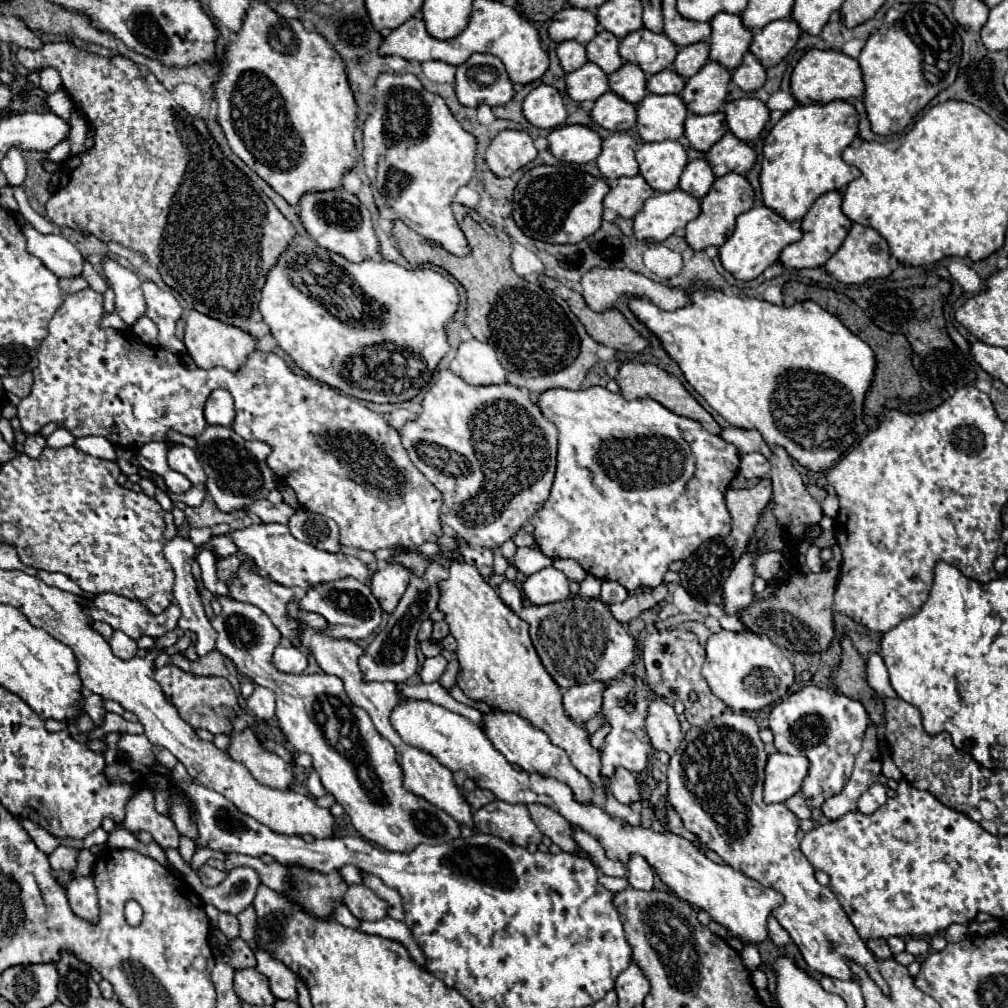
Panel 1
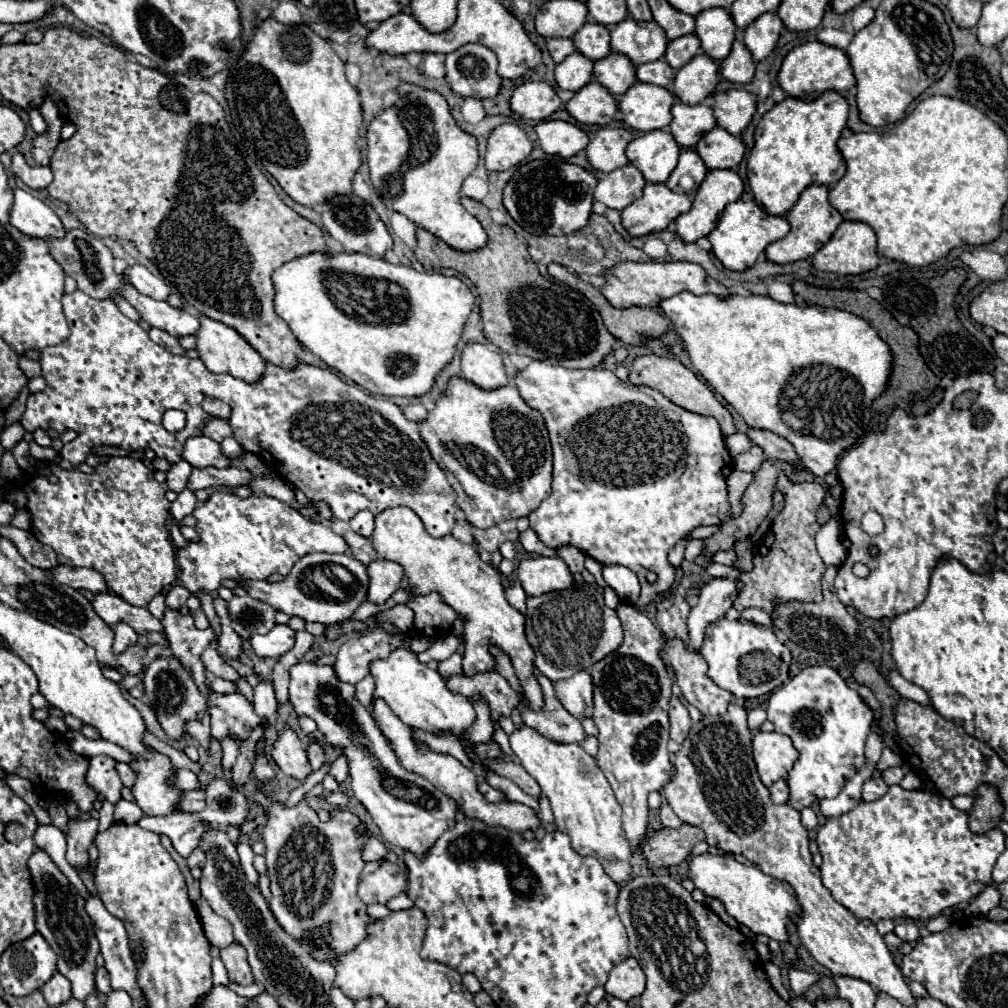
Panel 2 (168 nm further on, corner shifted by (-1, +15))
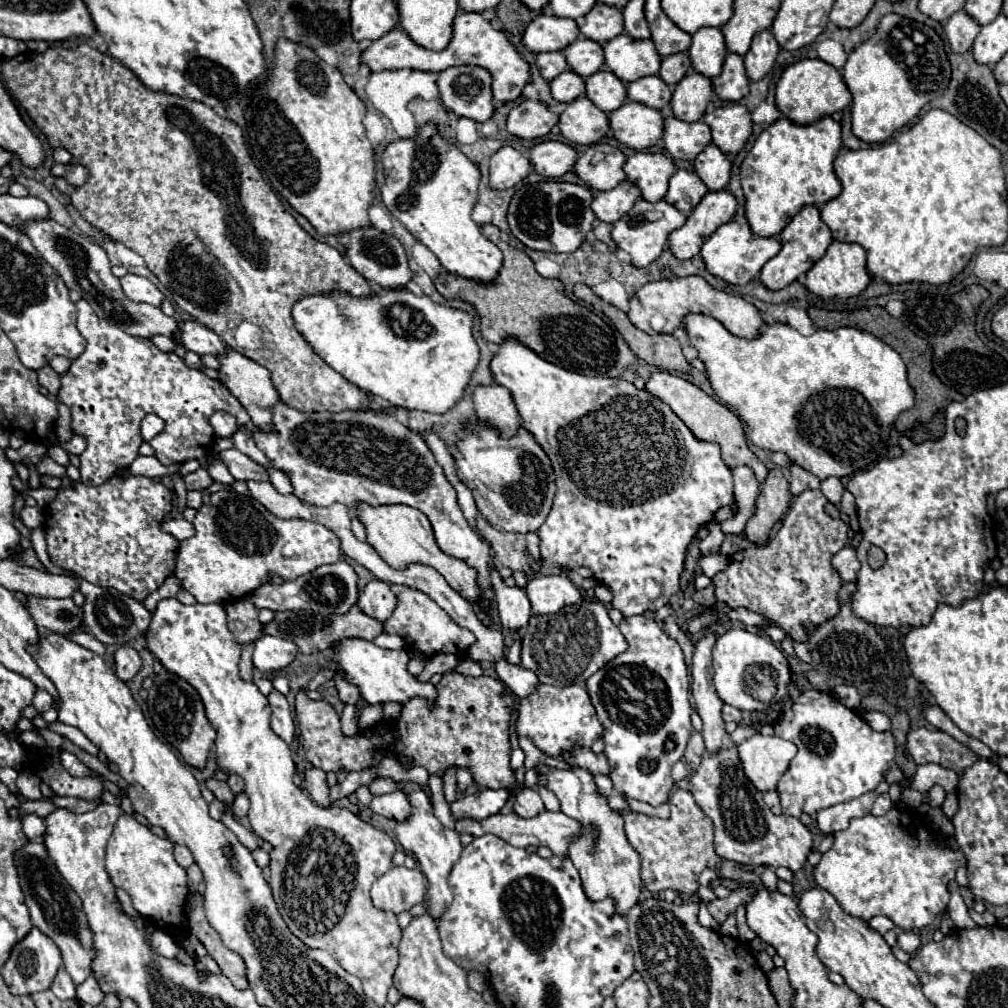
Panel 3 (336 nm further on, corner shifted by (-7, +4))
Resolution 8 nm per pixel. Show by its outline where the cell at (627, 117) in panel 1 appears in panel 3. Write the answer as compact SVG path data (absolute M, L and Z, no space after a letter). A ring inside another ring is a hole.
M577 97L567 105L567 109L559 115L561 135L569 143L593 145L601 141L609 133L607 115L595 107L587 97Z

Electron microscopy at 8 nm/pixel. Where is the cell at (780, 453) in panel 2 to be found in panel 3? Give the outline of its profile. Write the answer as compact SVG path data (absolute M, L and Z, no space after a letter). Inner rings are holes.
M793 463L791 469L789 469L789 473L791 473L789 489L791 489L793 495L801 495L805 489L819 489L819 483L821 483L821 481L819 481L813 473L801 469L799 465Z

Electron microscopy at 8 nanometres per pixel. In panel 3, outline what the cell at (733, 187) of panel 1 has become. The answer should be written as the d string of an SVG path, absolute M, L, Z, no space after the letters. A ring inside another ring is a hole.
M709 191L691 211L685 225L669 235L671 253L685 261L699 255L703 241L723 223L731 221L737 211L737 201L729 191Z

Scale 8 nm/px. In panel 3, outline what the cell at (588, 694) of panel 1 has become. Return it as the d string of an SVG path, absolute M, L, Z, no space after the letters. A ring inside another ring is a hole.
M539 685L529 697L519 699L517 721L515 721L517 737L529 737L535 747L555 759L563 759L561 753L577 749L577 747L591 747L603 733L603 727L595 715L591 699L581 685L569 687L551 687Z

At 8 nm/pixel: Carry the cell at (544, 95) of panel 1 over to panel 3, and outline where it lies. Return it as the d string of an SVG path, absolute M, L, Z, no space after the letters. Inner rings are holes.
M523 101L507 115L507 131L525 141L539 139L551 131L559 121L559 115L551 113L539 101Z

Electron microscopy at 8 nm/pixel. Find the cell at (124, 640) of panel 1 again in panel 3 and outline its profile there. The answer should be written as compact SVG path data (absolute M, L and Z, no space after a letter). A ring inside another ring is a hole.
M119 647L115 651L115 675L121 681L133 679L139 669L141 669L141 657L139 657L139 653L135 649Z

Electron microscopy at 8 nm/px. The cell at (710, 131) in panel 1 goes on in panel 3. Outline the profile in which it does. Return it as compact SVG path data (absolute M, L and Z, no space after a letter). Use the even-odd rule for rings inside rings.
M667 117L663 123L663 143L673 159L693 161L711 143L711 131L703 121L685 123Z

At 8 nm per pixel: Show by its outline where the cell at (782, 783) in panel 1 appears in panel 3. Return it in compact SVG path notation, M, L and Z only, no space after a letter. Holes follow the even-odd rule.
M755 733L737 745L737 753L747 779L759 791L769 791L777 787L781 775L789 767L789 761L795 757L797 747L775 735L765 737Z

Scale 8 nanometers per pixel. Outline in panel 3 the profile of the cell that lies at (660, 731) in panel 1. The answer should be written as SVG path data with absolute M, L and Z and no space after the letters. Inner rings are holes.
M693 733L693 737L689 739L687 743L687 749L685 749L685 761L691 765L691 767L697 767L701 763L701 757L703 757L703 749L705 749L705 743L703 743L703 737L701 733Z

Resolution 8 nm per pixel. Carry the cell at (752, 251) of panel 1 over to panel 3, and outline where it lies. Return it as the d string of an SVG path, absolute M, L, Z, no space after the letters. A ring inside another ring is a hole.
M729 221L721 225L711 237L705 239L701 247L701 257L707 271L731 285L747 285L753 277L759 275L761 267L779 253L781 243L777 237L757 237L747 223Z

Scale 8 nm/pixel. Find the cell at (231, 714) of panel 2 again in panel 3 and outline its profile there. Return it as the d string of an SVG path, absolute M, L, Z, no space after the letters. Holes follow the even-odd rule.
M171 597L159 601L151 615L153 619L145 635L147 649L161 661L167 671L191 683L201 695L207 719L217 731L215 755L219 769L243 777L245 793L251 801L251 829L255 835L273 845L269 885L273 889L273 899L281 917L295 937L299 937L307 947L329 951L347 973L353 973L363 981L363 991L367 997L379 1005L385 1005L387 991L393 985L395 967L399 965L397 947L401 941L401 927L393 911L377 909L371 903L369 891L373 881L393 867L391 859L397 851L393 839L345 807L319 807L301 787L293 783L295 763L291 749L269 727L271 707L267 697L257 689L253 681L243 681L239 677L241 645L227 627L227 615L221 603L183 605L177 597Z

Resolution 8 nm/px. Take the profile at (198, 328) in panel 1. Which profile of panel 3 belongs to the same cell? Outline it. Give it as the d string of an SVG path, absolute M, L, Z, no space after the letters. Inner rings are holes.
M227 349L225 355L219 355L219 363L221 363L221 369L219 369L219 377L223 381L223 385L231 391L231 395L245 407L245 411L249 413L253 425L259 429L259 431L273 431L273 407L275 403L279 401L279 393L271 381L271 375L269 371L263 367L263 365L257 365L255 361L251 361L249 357L233 351L233 349Z

